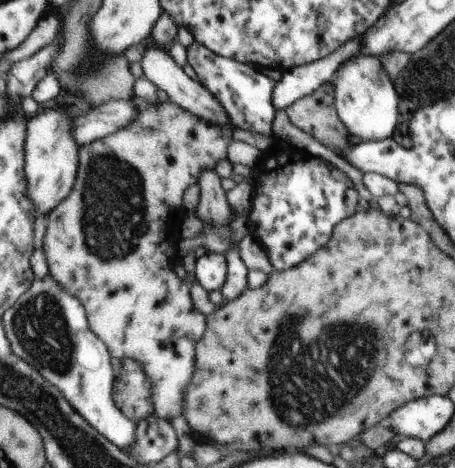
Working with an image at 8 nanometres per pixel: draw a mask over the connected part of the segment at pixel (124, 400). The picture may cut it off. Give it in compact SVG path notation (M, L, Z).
M127 359L121 364L114 386L115 404L125 416L138 423L156 412L154 384L141 361Z

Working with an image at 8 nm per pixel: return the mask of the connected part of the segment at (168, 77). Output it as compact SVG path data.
M150 40L145 44L141 65L145 78L151 80L151 82L156 84L161 90L164 90L170 96L171 101L175 101L178 105L183 105L183 108L194 112L200 117L205 117L208 121L221 123L222 125L229 123L233 130L237 129L232 124L230 116L223 108L223 105L215 98L215 95L203 86L201 80L195 81L191 76L187 76L187 72L185 72L182 66L179 66L179 64L175 62L175 58L169 54L168 48L160 47Z

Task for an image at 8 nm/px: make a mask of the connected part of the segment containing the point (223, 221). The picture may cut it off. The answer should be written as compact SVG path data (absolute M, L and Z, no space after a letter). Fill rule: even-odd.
M206 170L200 177L200 198L196 215L207 225L227 227L234 210L228 201L227 191L222 187L222 178L215 170Z

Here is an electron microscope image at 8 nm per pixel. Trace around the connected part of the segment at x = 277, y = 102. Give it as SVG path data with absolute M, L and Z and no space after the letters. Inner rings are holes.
M357 35L345 42L329 56L302 64L283 73L283 77L276 84L273 102L277 110L286 110L297 103L299 99L313 94L325 83L333 83L337 69L362 48L362 36Z

